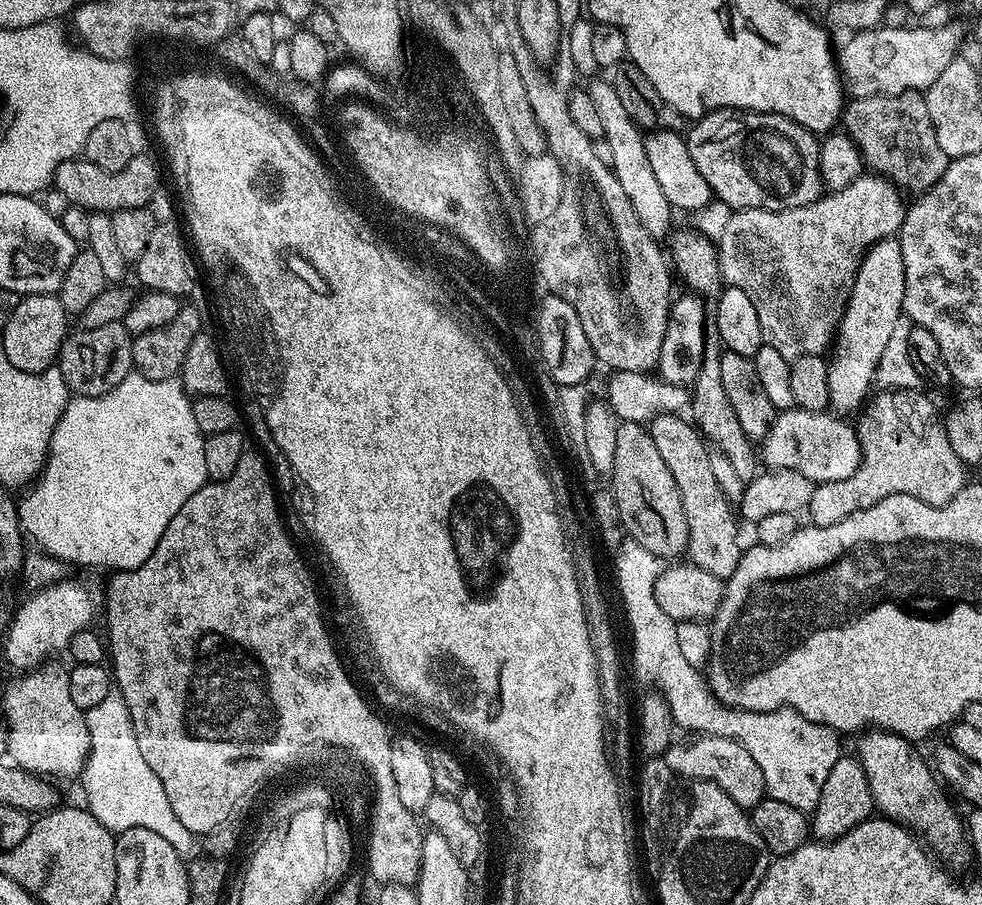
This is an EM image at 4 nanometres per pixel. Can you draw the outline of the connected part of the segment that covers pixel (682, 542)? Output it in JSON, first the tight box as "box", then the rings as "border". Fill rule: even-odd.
{"box":[610,421,689,560],"border":[[[623,421],[617,425],[610,489],[617,500],[621,526],[632,540],[662,560],[675,559],[687,549],[689,527],[682,514],[680,491],[643,423]]]}

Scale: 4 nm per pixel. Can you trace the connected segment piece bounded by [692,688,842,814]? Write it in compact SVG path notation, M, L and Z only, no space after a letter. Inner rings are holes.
M711 688L704 692L704 716L696 716L692 724L696 724L696 734L701 728L708 728L706 736L730 738L746 746L746 750L750 750L750 758L754 758L754 762L758 762L758 770L762 770L767 799L786 802L786 806L794 806L805 814L818 806L826 777L842 754L841 737L834 729L802 718L802 714L793 708L769 712L731 708L723 704Z

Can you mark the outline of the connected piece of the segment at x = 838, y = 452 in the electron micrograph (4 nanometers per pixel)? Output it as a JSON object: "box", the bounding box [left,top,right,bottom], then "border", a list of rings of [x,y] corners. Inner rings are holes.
{"box":[762,406,862,485],"border":[[[793,406],[781,411],[762,441],[763,463],[772,470],[802,474],[810,478],[813,485],[850,478],[860,465],[862,440],[855,427],[844,420],[847,419],[828,410],[811,412]]]}

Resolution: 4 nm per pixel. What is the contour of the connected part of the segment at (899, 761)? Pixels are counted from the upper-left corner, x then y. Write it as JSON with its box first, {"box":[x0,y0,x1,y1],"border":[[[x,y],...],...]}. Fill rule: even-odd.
{"box":[858,730,966,853],"border":[[[868,730],[859,740],[858,759],[870,782],[873,805],[879,811],[881,808],[884,811],[881,813],[887,819],[895,820],[897,824],[905,825],[913,833],[919,834],[933,853],[958,851],[960,843],[965,843],[966,828],[962,823],[962,816],[952,809],[951,802],[940,793],[941,781],[930,767],[929,761],[927,764],[912,749],[915,747],[909,741],[893,732]]]}

